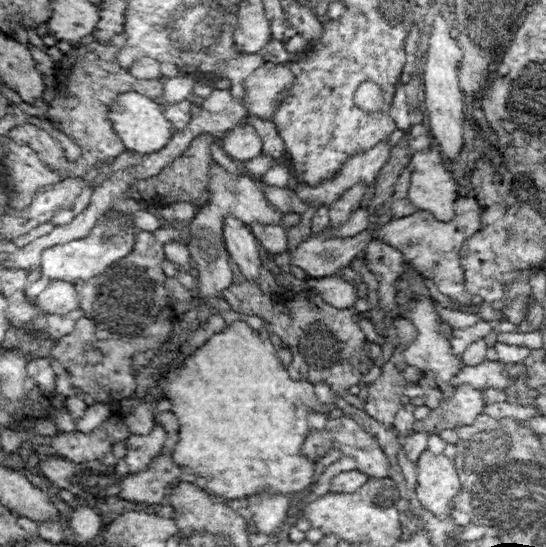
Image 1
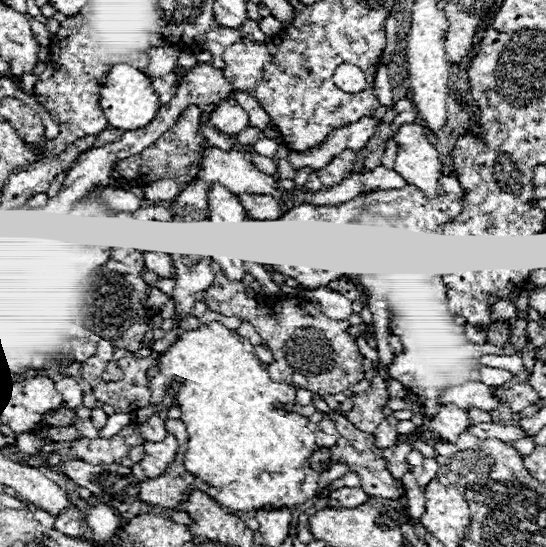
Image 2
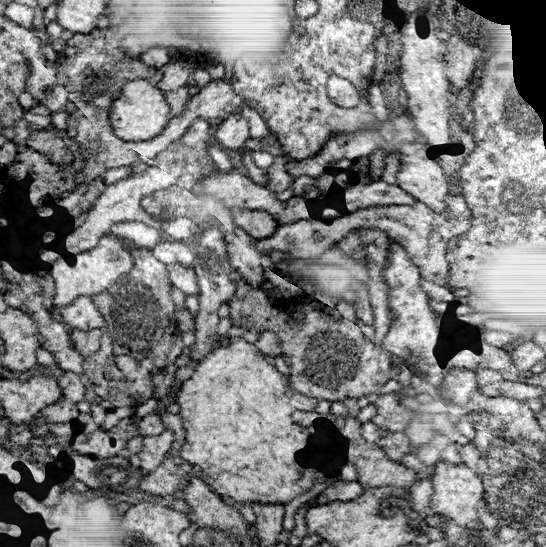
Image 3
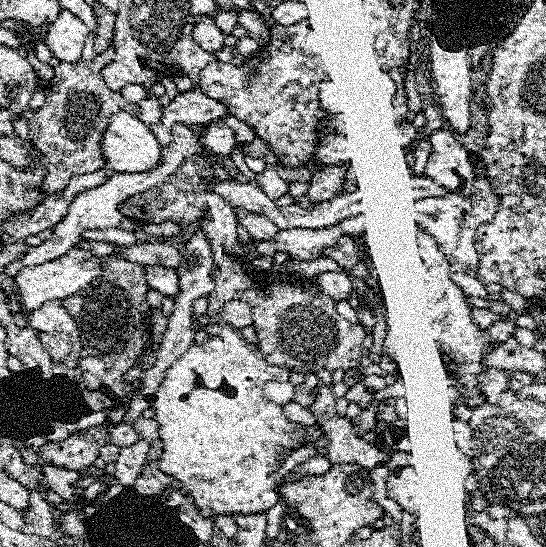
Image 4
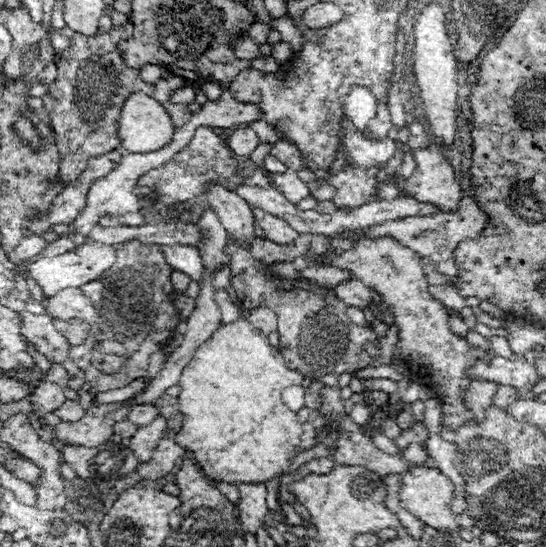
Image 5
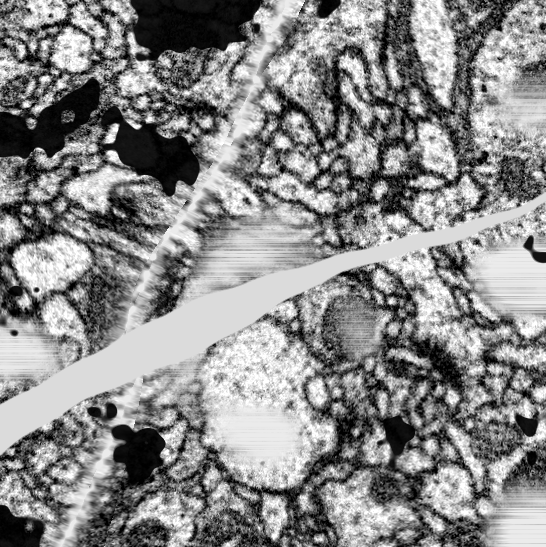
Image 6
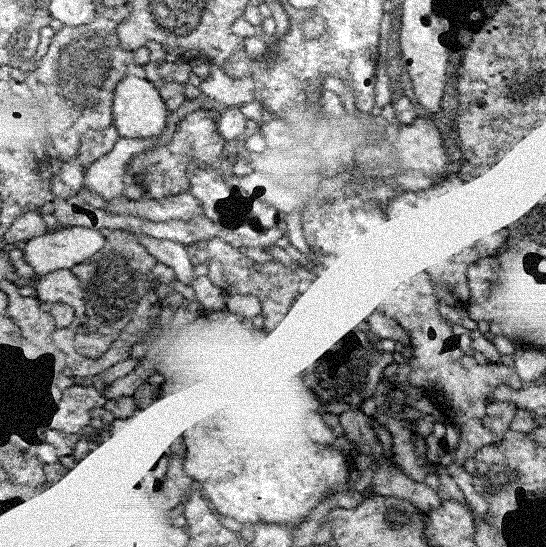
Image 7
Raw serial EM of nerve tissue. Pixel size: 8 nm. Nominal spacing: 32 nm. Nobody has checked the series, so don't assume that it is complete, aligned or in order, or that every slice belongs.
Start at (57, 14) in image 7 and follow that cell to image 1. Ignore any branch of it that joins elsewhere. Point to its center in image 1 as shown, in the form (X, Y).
(75, 18)

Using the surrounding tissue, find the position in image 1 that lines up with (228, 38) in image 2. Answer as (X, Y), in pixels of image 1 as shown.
(250, 63)

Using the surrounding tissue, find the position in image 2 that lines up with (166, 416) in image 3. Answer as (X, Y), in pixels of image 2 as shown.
(168, 421)

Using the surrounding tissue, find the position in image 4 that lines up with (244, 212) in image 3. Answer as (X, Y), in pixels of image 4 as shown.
(247, 214)

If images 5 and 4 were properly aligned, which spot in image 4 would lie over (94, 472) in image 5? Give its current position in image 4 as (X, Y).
(79, 496)

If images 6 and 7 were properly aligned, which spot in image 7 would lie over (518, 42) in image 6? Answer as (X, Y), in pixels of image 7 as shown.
(507, 45)

